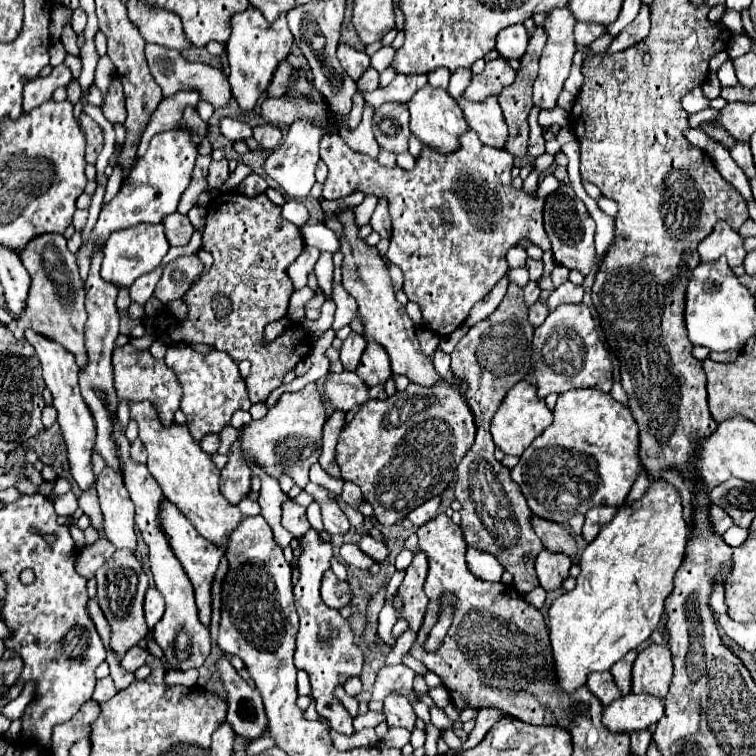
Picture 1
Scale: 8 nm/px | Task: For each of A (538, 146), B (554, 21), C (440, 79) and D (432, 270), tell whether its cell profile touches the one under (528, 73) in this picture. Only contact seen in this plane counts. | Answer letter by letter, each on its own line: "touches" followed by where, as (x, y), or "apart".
A: touches (529, 129)
B: touches (538, 64)
C: apart
D: touches (509, 152)

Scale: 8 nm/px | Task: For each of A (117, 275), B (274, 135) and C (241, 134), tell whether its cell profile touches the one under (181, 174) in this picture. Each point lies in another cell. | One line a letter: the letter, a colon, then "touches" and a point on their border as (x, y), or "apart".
A: touches (133, 226)
B: apart
C: apart

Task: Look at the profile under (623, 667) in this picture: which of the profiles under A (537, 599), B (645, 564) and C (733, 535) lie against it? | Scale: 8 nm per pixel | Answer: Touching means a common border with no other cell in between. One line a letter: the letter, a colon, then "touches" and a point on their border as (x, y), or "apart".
A: apart
B: touches (622, 657)
C: apart

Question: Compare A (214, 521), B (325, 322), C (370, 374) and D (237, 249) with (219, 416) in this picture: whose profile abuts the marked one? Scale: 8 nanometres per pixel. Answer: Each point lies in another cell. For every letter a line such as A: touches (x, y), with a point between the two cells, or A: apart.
A: touches (190, 434)
B: apart
C: apart
D: touches (226, 354)

